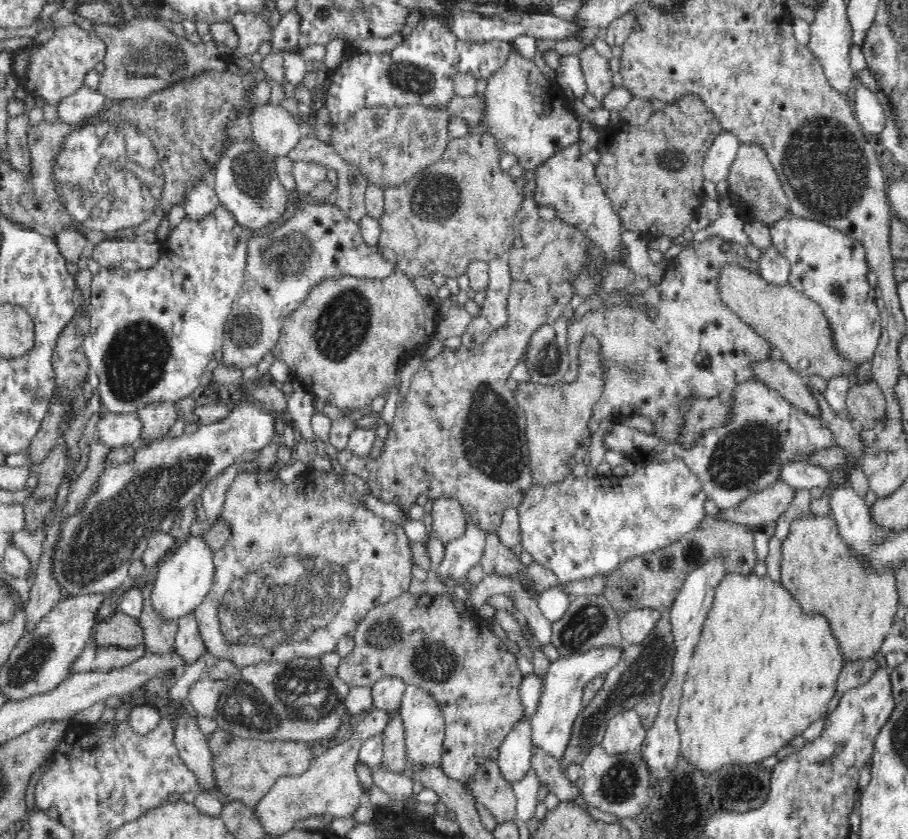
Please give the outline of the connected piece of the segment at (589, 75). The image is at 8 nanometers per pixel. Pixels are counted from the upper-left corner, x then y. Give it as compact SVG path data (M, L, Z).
M594 46L586 47L578 54L581 60L587 91L597 99L606 96L613 89L612 73L609 60L599 54Z

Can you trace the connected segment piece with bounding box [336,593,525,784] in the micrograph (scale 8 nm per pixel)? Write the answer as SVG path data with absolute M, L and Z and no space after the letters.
M402 593L395 599L388 601L387 606L378 606L366 614L359 622L357 629L352 632L354 640L352 652L341 660L339 668L336 669L336 671L338 676L350 687L371 687L381 678L396 676L401 678L406 685L419 686L419 688L427 690L427 692L435 698L437 704L439 704L439 708L445 718L445 737L443 740L443 753L441 754L441 768L444 774L447 774L450 778L466 784L476 772L490 765L492 750L499 748L505 736L520 722L520 718L525 718L525 710L523 710L523 706L521 706L521 701L519 700L520 683L524 677L522 673L520 673L518 663L516 663L516 655L509 651L500 638L492 634L489 630L488 621L474 622L476 618L474 618L472 612L458 612L458 610L452 606L450 596L444 596L444 594L440 594L440 600L438 600L436 596L432 596L428 602L424 602L424 600L420 602L420 598L418 598L418 600L412 600L412 602L414 602L412 608L402 608L404 598L406 598L406 593Z

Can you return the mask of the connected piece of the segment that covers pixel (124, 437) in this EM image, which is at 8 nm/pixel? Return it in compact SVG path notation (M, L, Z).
M109 412L96 423L94 436L112 448L129 445L140 438L142 423L137 414L113 414Z

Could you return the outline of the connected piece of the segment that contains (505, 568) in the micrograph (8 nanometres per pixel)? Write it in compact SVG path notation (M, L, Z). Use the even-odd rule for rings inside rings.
M496 532L487 533L485 539L486 548L484 548L481 561L479 562L483 572L488 576L518 577L520 585L526 591L526 596L537 600L540 592L529 586L529 582L525 578L526 566L520 561L520 555L516 554L514 549L502 544Z

